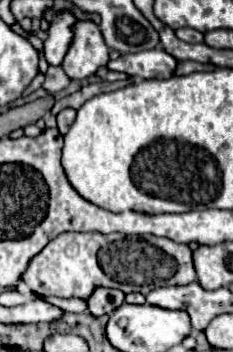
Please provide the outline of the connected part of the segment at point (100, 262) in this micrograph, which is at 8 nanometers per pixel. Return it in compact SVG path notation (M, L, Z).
M61 233L53 239L27 267L23 281L37 295L77 297L87 301L97 287L109 287L115 283L123 293L143 293L165 285L193 283L195 269L191 261L191 249L165 237L139 237L119 233Z

